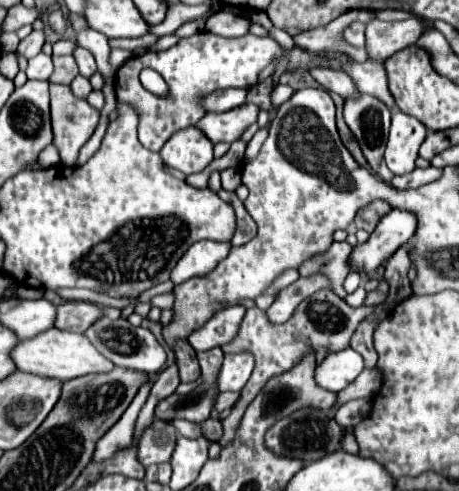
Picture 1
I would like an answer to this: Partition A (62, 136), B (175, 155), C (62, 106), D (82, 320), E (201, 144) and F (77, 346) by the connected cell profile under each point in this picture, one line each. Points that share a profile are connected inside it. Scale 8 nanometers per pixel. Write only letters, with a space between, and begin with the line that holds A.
A C
B E
D
F

